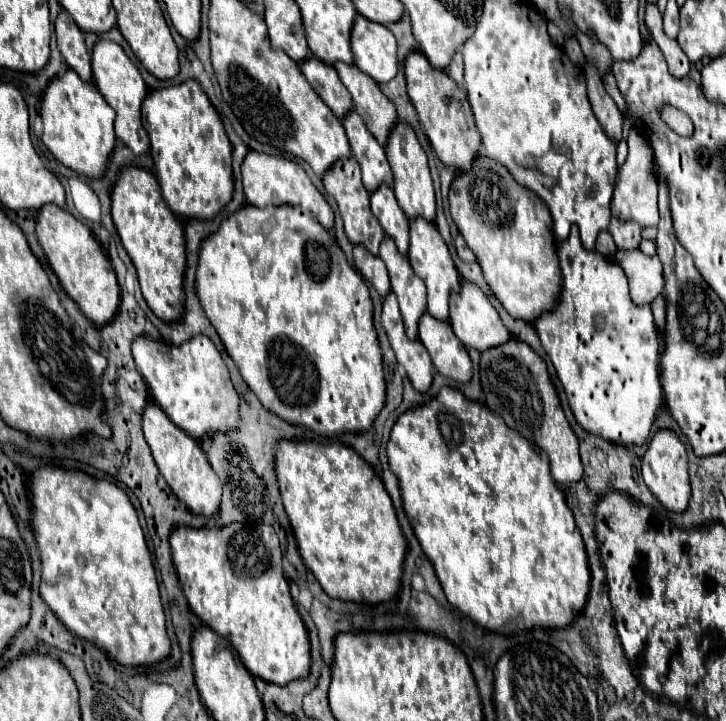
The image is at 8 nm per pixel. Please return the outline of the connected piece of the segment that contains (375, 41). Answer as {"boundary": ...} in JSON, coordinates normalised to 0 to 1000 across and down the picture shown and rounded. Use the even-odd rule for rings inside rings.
{"boundary":[[[492,21],[483,43],[483,65],[489,90],[514,112],[530,115],[547,104],[547,60],[530,35]]]}

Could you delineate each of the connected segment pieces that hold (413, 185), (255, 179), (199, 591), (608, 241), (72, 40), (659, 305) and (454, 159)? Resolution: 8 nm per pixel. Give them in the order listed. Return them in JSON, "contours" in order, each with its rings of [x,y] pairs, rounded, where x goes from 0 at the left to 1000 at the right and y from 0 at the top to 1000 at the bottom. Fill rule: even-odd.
{"contours":[[[[550,171],[541,179],[530,209],[533,209],[536,229],[541,234],[541,245],[544,245],[541,265],[544,265],[544,273],[550,279],[550,287],[558,293],[558,298],[563,304],[583,301],[591,309],[599,309],[599,265],[596,265],[596,251],[594,251],[594,240],[591,240],[585,209],[580,207],[580,201],[574,196],[572,182],[563,173]]],[[[343,209],[332,229],[332,240],[335,240],[335,262],[337,262],[337,273],[340,273],[343,284],[351,284],[351,287],[412,284],[412,287],[420,287],[423,293],[428,293],[428,298],[439,307],[439,312],[445,318],[459,318],[459,312],[461,312],[459,290],[453,287],[448,273],[437,265],[437,259],[428,254],[426,243],[417,237],[417,232],[412,232],[406,223],[398,223],[393,218],[376,218],[376,215]]],[[[318,725],[313,731],[280,731],[280,734],[266,734],[266,731],[244,731],[236,739],[236,764],[238,764],[238,781],[247,798],[247,806],[252,811],[255,828],[260,834],[263,847],[285,867],[291,870],[299,881],[310,883],[326,903],[329,914],[335,917],[335,922],[340,925],[340,931],[348,939],[357,939],[362,945],[371,947],[382,947],[382,950],[393,950],[395,945],[406,945],[406,942],[420,942],[426,936],[426,925],[428,925],[428,895],[426,895],[426,878],[420,872],[420,864],[409,847],[409,839],[398,822],[398,809],[393,803],[390,786],[387,786],[387,753],[384,745],[379,739],[379,734],[373,728],[340,728],[340,725]]],[[[829,320],[822,329],[820,347],[831,355],[839,356],[846,355],[851,345],[842,325],[837,320]]],[[[84,15],[79,29],[76,29],[76,49],[79,49],[79,62],[84,68],[87,82],[92,90],[106,98],[106,104],[114,112],[125,112],[125,79],[117,65],[117,51],[112,40],[101,32],[98,21],[92,15]]],[[[913,406],[902,412],[902,417],[897,420],[897,429],[899,429],[899,440],[902,440],[902,451],[908,462],[916,465],[916,409]]],[[[566,71],[558,82],[558,107],[561,107],[561,129],[566,143],[574,151],[577,168],[585,179],[585,187],[599,207],[602,218],[610,223],[613,232],[643,237],[649,232],[652,221],[660,212],[660,182],[654,176],[654,165],[649,160],[649,148],[643,143],[640,129],[632,123],[632,118],[610,98],[599,98],[588,79],[580,71]]]]}

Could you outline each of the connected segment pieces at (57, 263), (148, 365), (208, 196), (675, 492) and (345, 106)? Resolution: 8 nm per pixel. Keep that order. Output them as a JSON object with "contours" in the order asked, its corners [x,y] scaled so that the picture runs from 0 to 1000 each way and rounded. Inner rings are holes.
{"contours":[[[[62,284],[51,301],[51,331],[67,359],[70,373],[81,384],[92,409],[106,420],[112,434],[131,451],[150,448],[164,426],[164,395],[150,354],[128,329],[125,318],[79,284]]],[[[282,465],[266,467],[247,481],[191,467],[183,476],[183,498],[202,528],[213,559],[219,559],[233,581],[258,603],[277,609],[296,601],[313,603],[329,592],[329,545],[315,526],[304,490]]],[[[266,110],[213,123],[197,140],[197,168],[208,193],[216,248],[233,290],[258,304],[293,304],[321,270],[318,198],[277,118]]],[[[910,595],[902,601],[902,606],[894,614],[894,623],[883,634],[883,656],[886,656],[888,673],[910,695],[913,703],[919,703],[927,712],[941,712],[946,706],[949,689],[952,689],[952,673],[949,673],[949,656],[946,656],[946,626],[927,598]]],[[[426,79],[412,93],[415,93],[415,101],[423,107],[426,118],[448,140],[448,146],[461,157],[461,162],[472,165],[481,154],[486,154],[483,129],[470,115],[470,110],[464,107],[464,98],[456,90],[448,90],[439,82]]]]}

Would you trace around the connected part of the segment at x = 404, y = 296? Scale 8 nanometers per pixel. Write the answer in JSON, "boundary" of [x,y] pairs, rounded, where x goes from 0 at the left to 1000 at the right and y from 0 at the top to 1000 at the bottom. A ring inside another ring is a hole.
{"boundary":[[[536,329],[528,331],[525,345],[522,345],[522,356],[533,368],[536,387],[539,387],[539,404],[544,406],[544,412],[550,417],[550,429],[552,429],[555,448],[558,448],[558,462],[563,465],[563,470],[572,473],[577,442],[588,429],[583,390],[566,376],[561,356],[555,356],[547,348],[544,337]]]}

